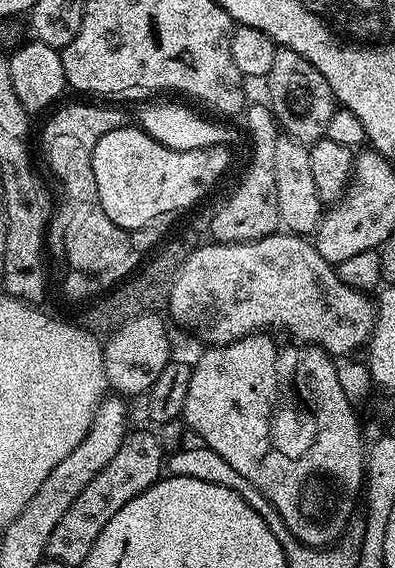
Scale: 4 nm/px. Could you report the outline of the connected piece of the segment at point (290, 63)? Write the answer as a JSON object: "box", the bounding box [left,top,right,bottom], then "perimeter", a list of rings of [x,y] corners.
{"box":[265,48,337,144],"perimeter":[[[286,48],[276,49],[273,68],[269,68],[265,79],[267,85],[266,101],[279,123],[280,131],[293,142],[310,144],[324,137],[329,128],[329,116],[337,109],[335,94],[329,88],[325,76],[297,52]]]}

